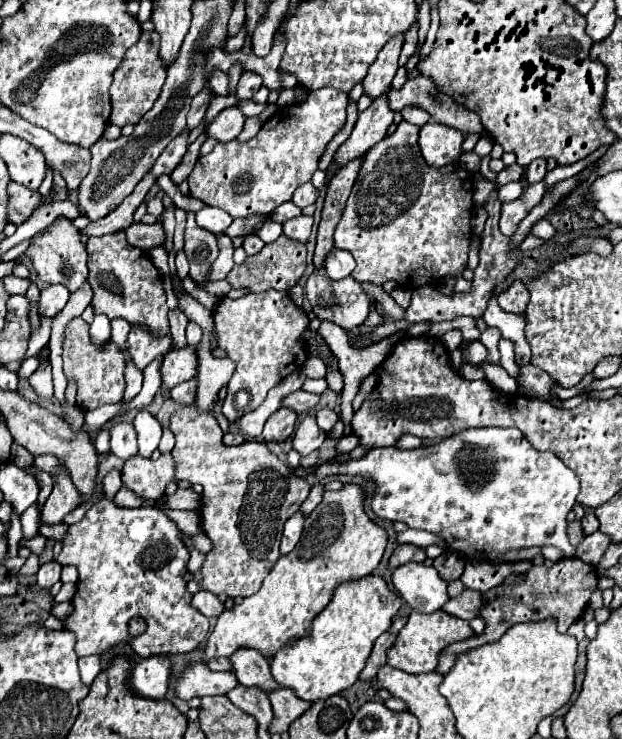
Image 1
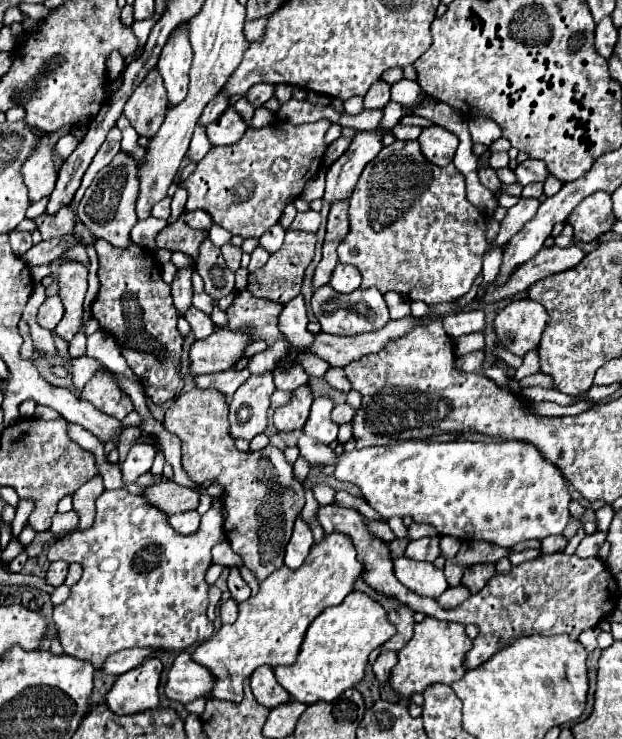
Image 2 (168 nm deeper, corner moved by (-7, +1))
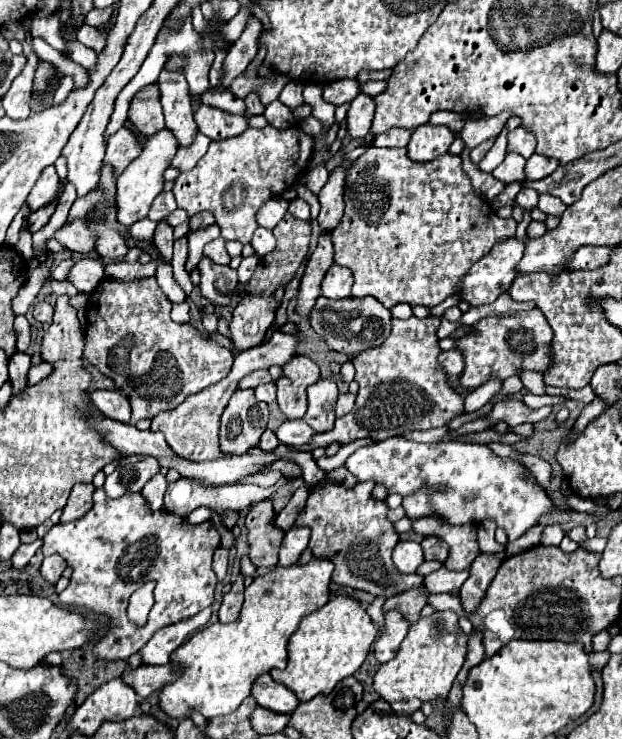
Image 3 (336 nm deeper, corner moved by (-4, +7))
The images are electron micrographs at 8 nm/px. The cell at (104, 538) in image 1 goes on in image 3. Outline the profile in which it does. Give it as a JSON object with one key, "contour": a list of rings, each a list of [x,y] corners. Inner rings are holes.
{"contour":[[[97,488],[93,494],[91,512],[85,514],[83,518],[79,518],[77,522],[53,526],[43,538],[42,552],[44,556],[61,555],[67,565],[73,568],[69,586],[59,594],[59,602],[63,606],[87,608],[95,614],[109,618],[111,626],[109,626],[105,638],[101,638],[93,646],[93,654],[101,660],[127,660],[159,628],[187,620],[187,618],[195,616],[197,612],[201,612],[203,608],[213,604],[217,576],[211,568],[211,558],[217,548],[219,548],[219,532],[215,530],[211,520],[193,526],[185,518],[179,518],[165,510],[151,510],[149,502],[143,498],[141,492],[123,494],[119,498],[109,498],[103,488]],[[149,580],[157,582],[155,604],[149,612],[147,624],[143,628],[137,628],[133,622],[127,620],[127,602],[129,602],[129,596]]]}

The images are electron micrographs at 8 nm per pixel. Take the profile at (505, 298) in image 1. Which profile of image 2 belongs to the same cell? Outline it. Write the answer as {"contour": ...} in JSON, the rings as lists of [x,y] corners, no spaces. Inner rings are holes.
{"contour":[[[528,298],[514,300],[494,318],[496,342],[524,358],[530,350],[538,348],[548,320],[548,312],[542,304]]]}

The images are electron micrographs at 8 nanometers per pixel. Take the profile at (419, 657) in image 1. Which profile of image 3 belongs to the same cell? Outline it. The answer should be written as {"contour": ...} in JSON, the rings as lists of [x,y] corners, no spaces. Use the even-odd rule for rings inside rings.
{"contour":[[[435,612],[427,618],[421,618],[413,624],[401,642],[401,648],[393,660],[381,664],[373,678],[373,686],[383,696],[397,714],[411,716],[421,708],[425,700],[433,700],[437,696],[447,696],[453,680],[463,668],[467,656],[467,634],[459,628],[459,618],[447,612]]]}

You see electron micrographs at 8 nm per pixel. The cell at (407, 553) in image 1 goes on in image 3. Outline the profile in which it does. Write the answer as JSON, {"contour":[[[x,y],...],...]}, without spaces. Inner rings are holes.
{"contour":[[[425,536],[421,542],[421,548],[425,552],[425,560],[445,560],[449,554],[449,546],[437,538],[437,536]]]}

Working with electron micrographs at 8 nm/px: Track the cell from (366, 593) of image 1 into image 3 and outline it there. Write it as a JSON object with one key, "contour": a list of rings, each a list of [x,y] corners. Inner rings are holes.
{"contour":[[[333,596],[323,608],[307,614],[289,640],[289,664],[285,670],[271,670],[275,682],[285,684],[301,702],[317,694],[329,694],[337,682],[353,676],[365,662],[377,628],[367,608],[351,596]]]}

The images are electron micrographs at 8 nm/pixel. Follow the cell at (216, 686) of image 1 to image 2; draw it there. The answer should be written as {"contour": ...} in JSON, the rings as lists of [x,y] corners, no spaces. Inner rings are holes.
{"contour":[[[182,652],[178,654],[168,672],[164,694],[170,700],[188,704],[196,698],[206,696],[212,690],[212,686],[214,686],[214,676],[210,676],[210,670],[196,664],[188,652]]]}

